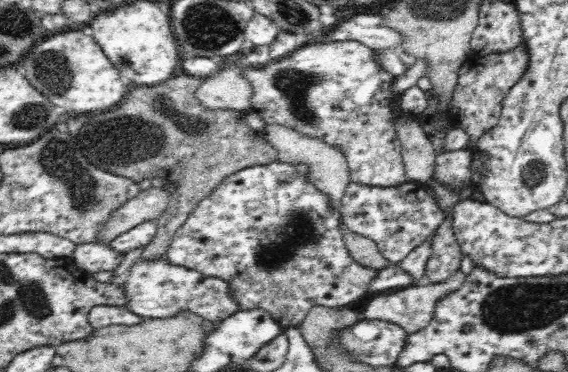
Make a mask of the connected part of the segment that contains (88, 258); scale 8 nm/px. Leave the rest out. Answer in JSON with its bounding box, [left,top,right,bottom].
[70,243,120,274]

